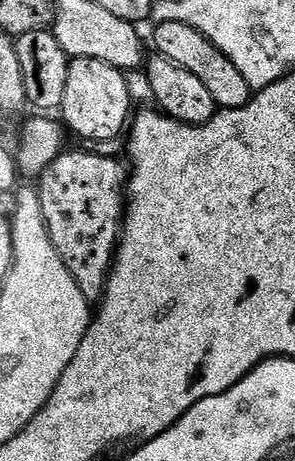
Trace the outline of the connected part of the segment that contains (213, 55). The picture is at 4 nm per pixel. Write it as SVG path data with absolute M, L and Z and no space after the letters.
M155 23L153 29L155 29L154 50L160 55L169 57L169 61L173 61L181 69L189 69L189 73L194 73L204 83L205 89L209 89L216 108L244 107L251 100L253 94L251 86L249 81L245 81L245 77L241 77L237 65L233 65L233 61L229 61L229 57L225 57L225 53L221 53L221 49L213 45L213 41L197 33L197 29L180 23Z

